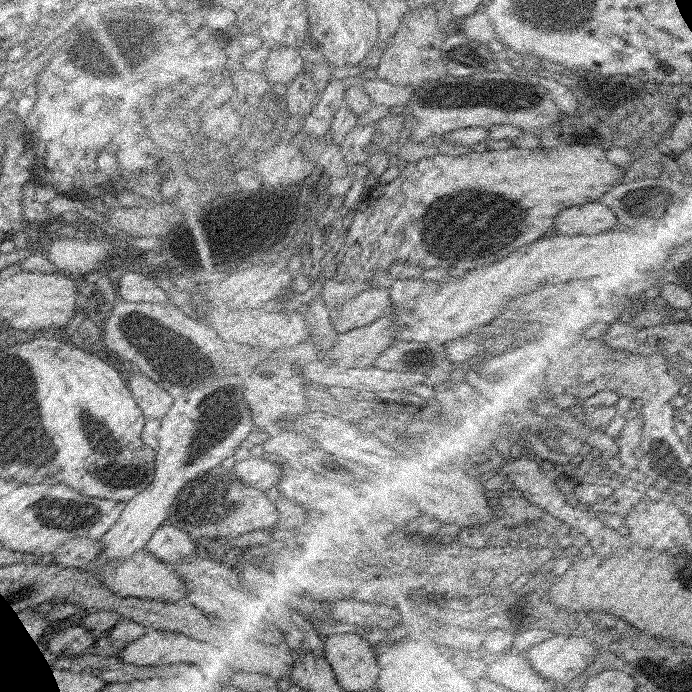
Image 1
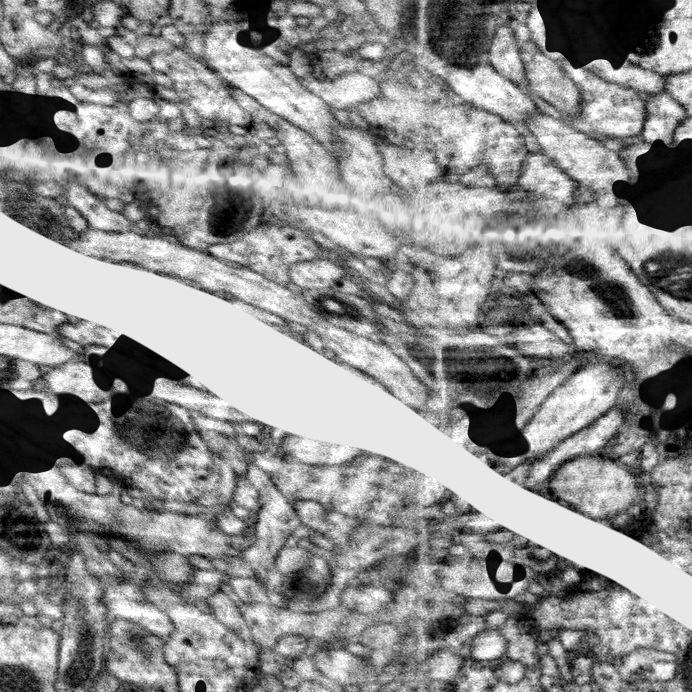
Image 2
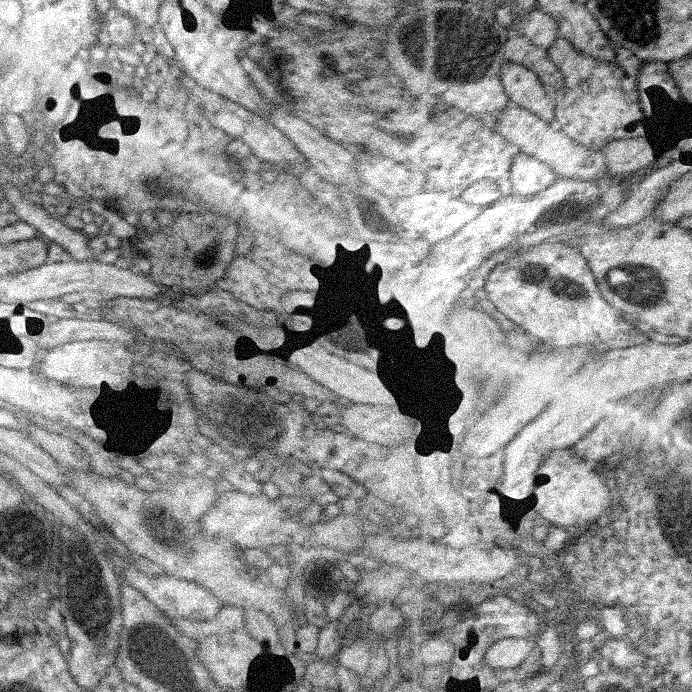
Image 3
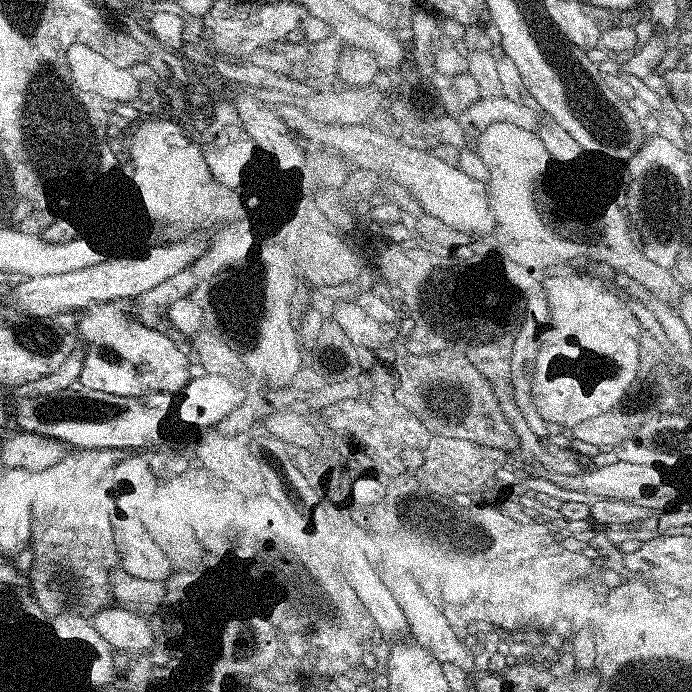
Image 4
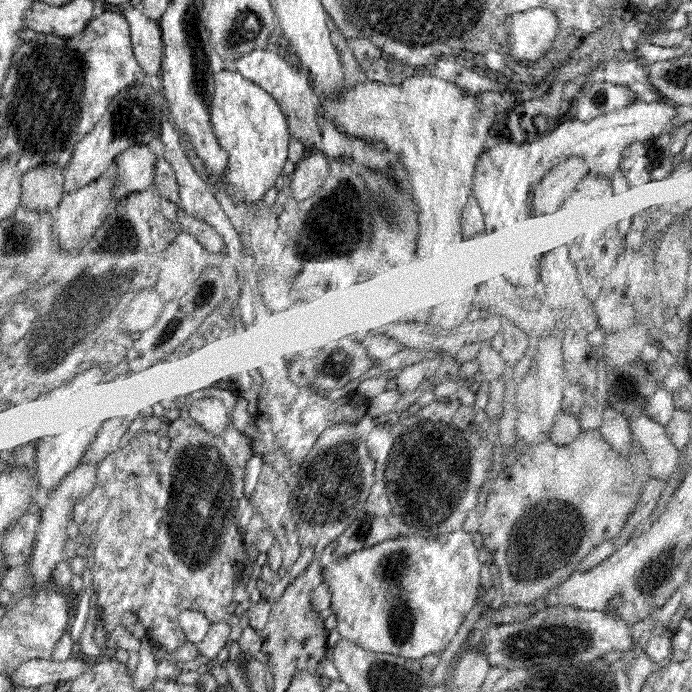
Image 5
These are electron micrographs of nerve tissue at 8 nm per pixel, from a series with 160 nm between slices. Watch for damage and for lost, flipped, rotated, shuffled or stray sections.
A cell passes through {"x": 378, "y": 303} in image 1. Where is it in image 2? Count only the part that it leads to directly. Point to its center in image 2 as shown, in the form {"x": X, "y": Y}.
{"x": 306, "y": 447}

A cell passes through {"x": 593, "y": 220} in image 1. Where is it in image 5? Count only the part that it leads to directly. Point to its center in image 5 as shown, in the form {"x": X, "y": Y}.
{"x": 408, "y": 597}

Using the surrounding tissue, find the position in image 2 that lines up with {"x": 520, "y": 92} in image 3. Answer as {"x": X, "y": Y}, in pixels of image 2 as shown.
{"x": 514, "y": 78}

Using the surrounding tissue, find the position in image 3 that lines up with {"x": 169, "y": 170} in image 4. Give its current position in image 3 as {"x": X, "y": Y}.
{"x": 557, "y": 479}

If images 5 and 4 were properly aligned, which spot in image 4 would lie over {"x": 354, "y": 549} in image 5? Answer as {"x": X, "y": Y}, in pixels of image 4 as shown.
{"x": 506, "y": 394}

